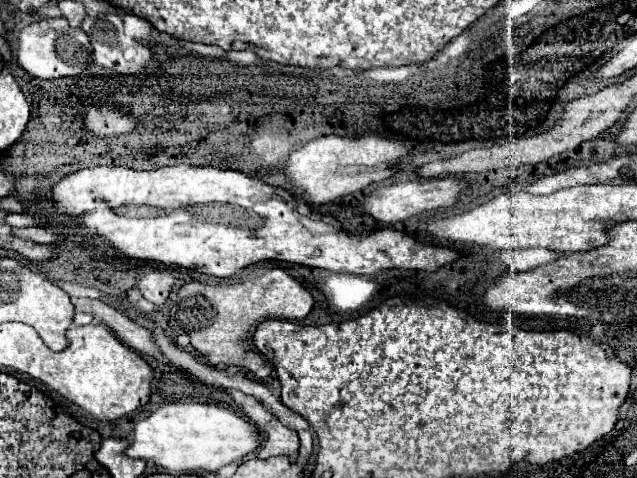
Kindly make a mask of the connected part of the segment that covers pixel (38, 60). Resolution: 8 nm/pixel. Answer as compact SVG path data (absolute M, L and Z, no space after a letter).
M40 19L24 25L18 33L16 63L38 79L56 79L68 75L80 75L92 61L92 47L82 29L74 29L66 19Z

